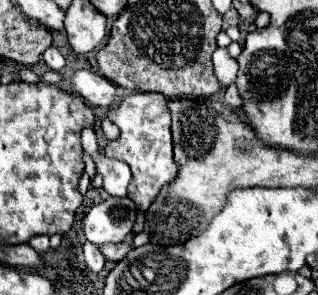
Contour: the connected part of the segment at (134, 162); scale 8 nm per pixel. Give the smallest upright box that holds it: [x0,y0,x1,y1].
[104,91,176,211]

